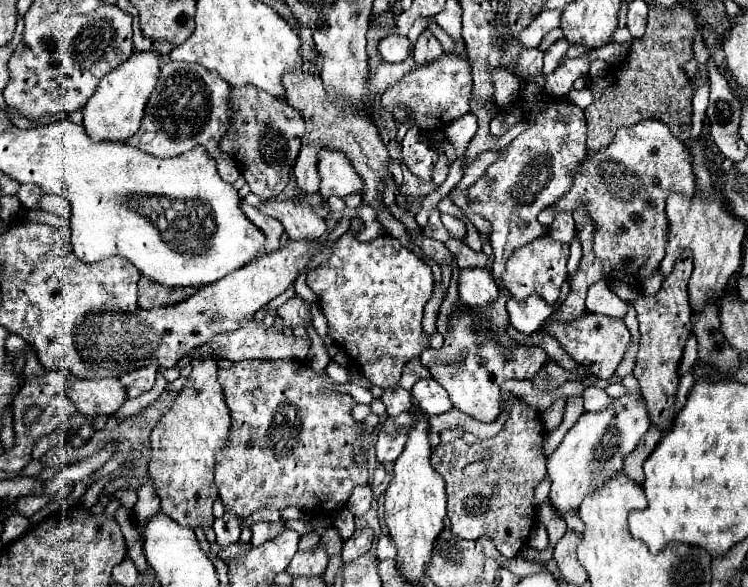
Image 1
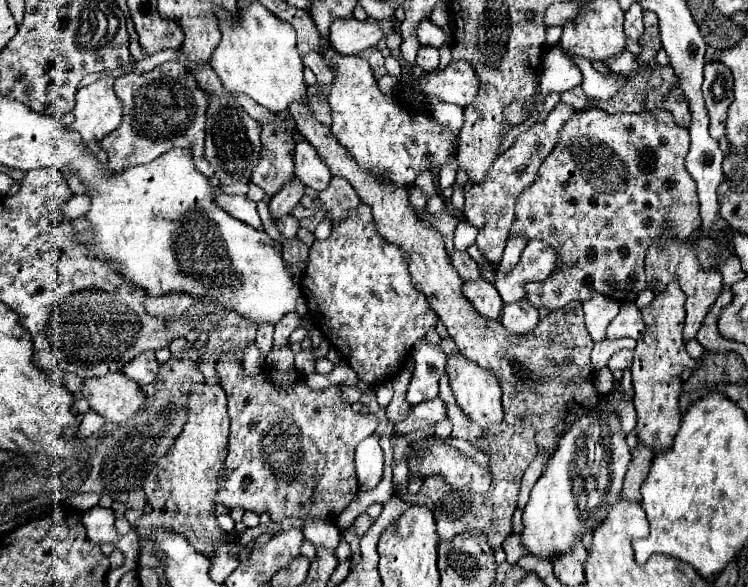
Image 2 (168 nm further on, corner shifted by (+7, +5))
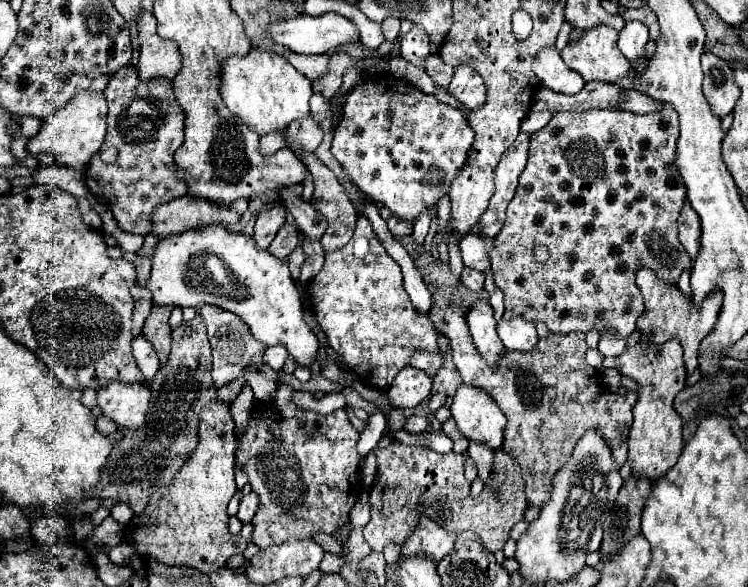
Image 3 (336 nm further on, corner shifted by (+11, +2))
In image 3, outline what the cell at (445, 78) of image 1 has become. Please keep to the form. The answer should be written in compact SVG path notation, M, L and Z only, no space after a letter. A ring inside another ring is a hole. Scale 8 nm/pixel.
M458 65L448 93L454 95L466 109L480 109L486 99L486 83L476 69L468 65Z

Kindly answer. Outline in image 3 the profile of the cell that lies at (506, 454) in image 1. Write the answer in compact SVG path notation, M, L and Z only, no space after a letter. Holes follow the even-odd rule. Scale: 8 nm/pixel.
M496 449L492 475L478 499L436 501L436 503L424 503L424 507L418 507L420 525L412 533L412 537L402 545L400 563L412 555L424 555L434 563L438 563L440 559L444 559L444 555L452 551L454 541L462 531L474 531L484 543L484 547L496 553L510 539L510 529L524 519L526 507L528 507L528 501L524 495L524 479L520 475L520 467L514 463L514 459L510 459L508 453L504 453L502 449Z

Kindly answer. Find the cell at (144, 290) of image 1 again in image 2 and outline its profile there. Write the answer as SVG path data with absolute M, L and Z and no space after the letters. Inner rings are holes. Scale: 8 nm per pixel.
M170 292L168 296L144 296L144 308L152 316L180 316L186 308L194 304L194 298L186 292Z

